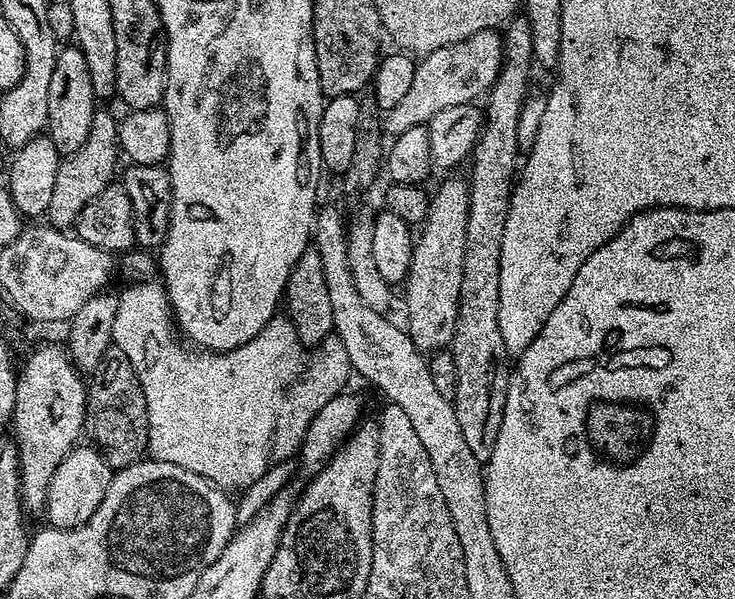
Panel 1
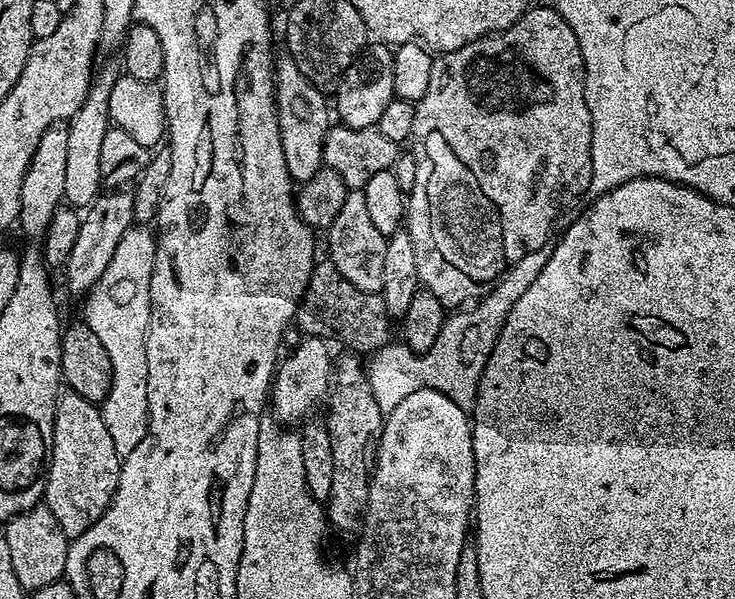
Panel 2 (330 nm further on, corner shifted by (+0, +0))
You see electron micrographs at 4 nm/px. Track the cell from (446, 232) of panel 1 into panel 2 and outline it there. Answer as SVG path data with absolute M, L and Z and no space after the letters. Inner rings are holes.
M529 7L518 18L518 22L506 26L506 30L491 32L489 36L480 36L458 50L437 55L432 61L430 86L426 86L426 94L415 101L415 105L410 151L418 162L418 178L414 178L414 190L406 196L406 231L410 234L410 242L414 242L418 278L423 291L434 294L434 298L438 298L445 309L460 310L479 302L511 264L526 254L541 251L549 243L548 235L552 232L556 212L562 211L564 204L578 199L584 191L589 191L592 183L592 123L584 98L584 59L578 38L574 38L574 30L566 26L566 18L562 18L555 7Z

